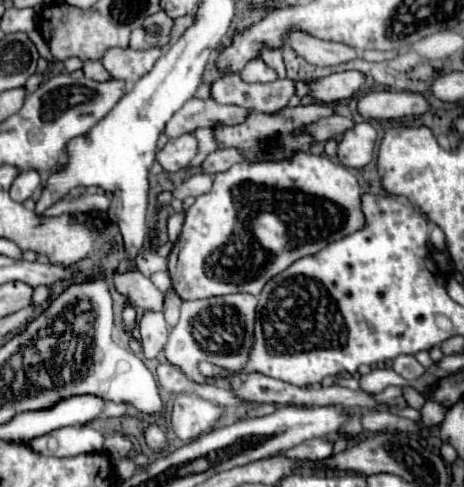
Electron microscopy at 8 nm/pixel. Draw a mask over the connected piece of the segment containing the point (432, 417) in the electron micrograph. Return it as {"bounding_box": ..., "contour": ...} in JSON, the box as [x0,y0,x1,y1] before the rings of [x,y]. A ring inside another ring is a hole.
{"bounding_box":[421,399,445,427],"contour":[[[427,399],[425,407],[421,409],[421,415],[423,415],[421,425],[425,425],[425,427],[435,427],[435,425],[439,425],[439,423],[443,421],[445,409],[441,409],[441,405],[437,405],[435,401],[429,401],[429,399]]]}

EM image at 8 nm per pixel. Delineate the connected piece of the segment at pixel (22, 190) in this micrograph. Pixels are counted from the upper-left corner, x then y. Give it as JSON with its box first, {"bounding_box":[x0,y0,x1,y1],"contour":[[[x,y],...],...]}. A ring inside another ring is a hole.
{"bounding_box":[9,169,41,203],"contour":[[[33,169],[19,171],[19,175],[15,177],[15,181],[13,181],[11,189],[9,189],[9,195],[13,197],[13,201],[23,203],[25,199],[33,197],[39,187],[41,187],[41,177],[39,177],[37,171],[33,171]]]}

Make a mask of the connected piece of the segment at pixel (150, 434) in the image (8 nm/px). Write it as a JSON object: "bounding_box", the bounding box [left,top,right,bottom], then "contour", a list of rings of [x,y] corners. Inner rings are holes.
{"bounding_box":[145,423,169,451],"contour":[[[149,423],[149,427],[145,429],[145,443],[153,451],[165,451],[167,445],[169,445],[163,429],[159,425],[155,425],[155,423]]]}

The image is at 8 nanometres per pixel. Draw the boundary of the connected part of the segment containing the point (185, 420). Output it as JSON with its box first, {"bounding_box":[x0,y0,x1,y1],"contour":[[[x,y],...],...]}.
{"bounding_box":[171,395,223,441],"contour":[[[175,395],[173,413],[171,413],[171,429],[183,441],[193,441],[199,435],[211,431],[223,415],[223,407],[201,399],[197,395]]]}

